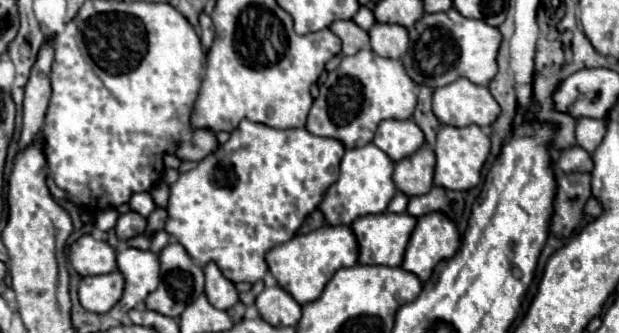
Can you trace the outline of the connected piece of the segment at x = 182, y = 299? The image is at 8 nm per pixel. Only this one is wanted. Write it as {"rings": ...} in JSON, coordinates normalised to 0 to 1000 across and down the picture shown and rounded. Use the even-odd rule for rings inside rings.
{"rings":[[[275,730],[258,754],[258,856],[252,874],[246,874],[236,892],[236,922],[255,940],[265,940],[271,952],[288,952],[304,910],[310,910],[326,874],[330,874],[330,820],[326,802],[317,796],[300,748],[288,730]]]}

